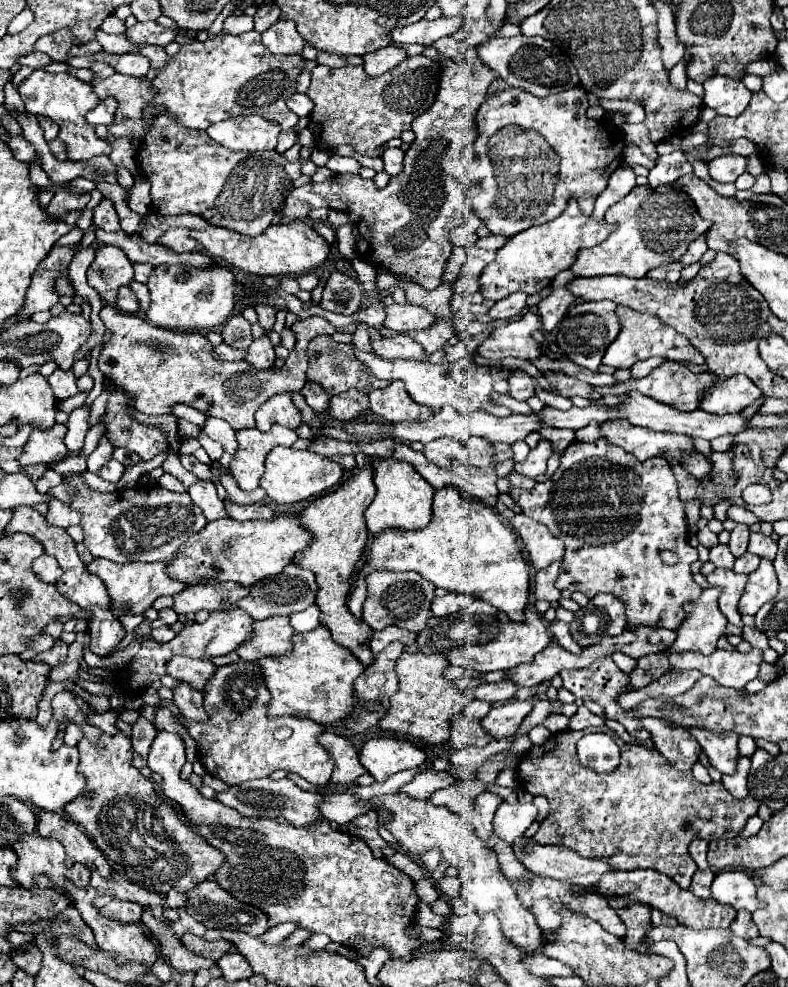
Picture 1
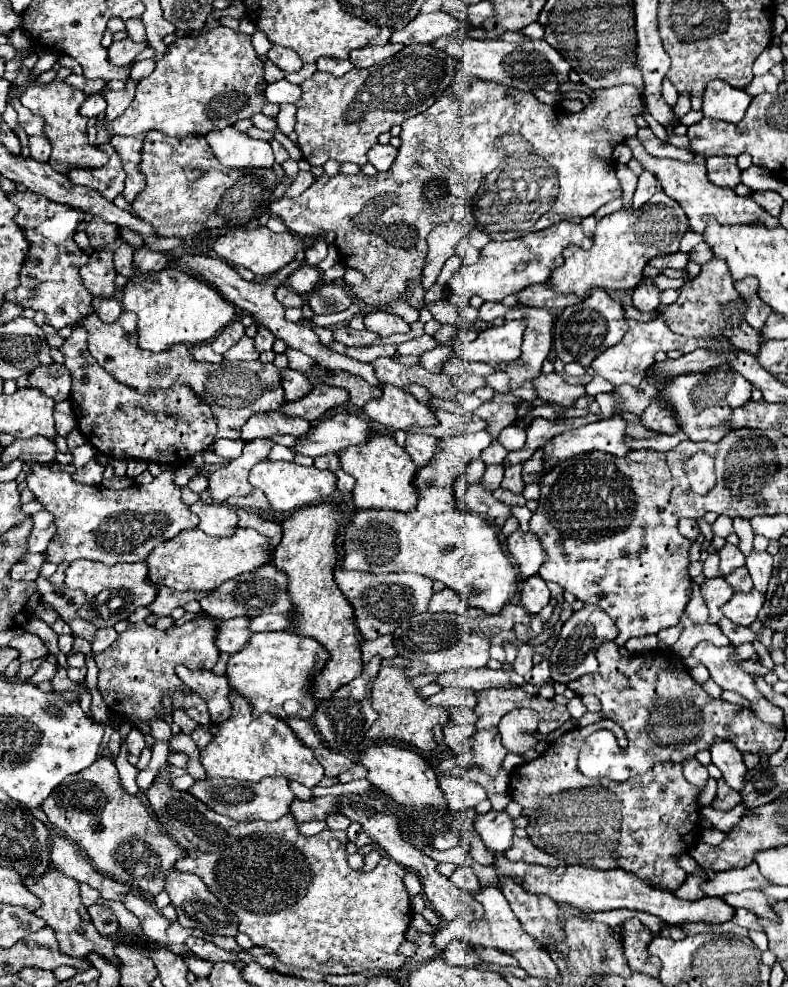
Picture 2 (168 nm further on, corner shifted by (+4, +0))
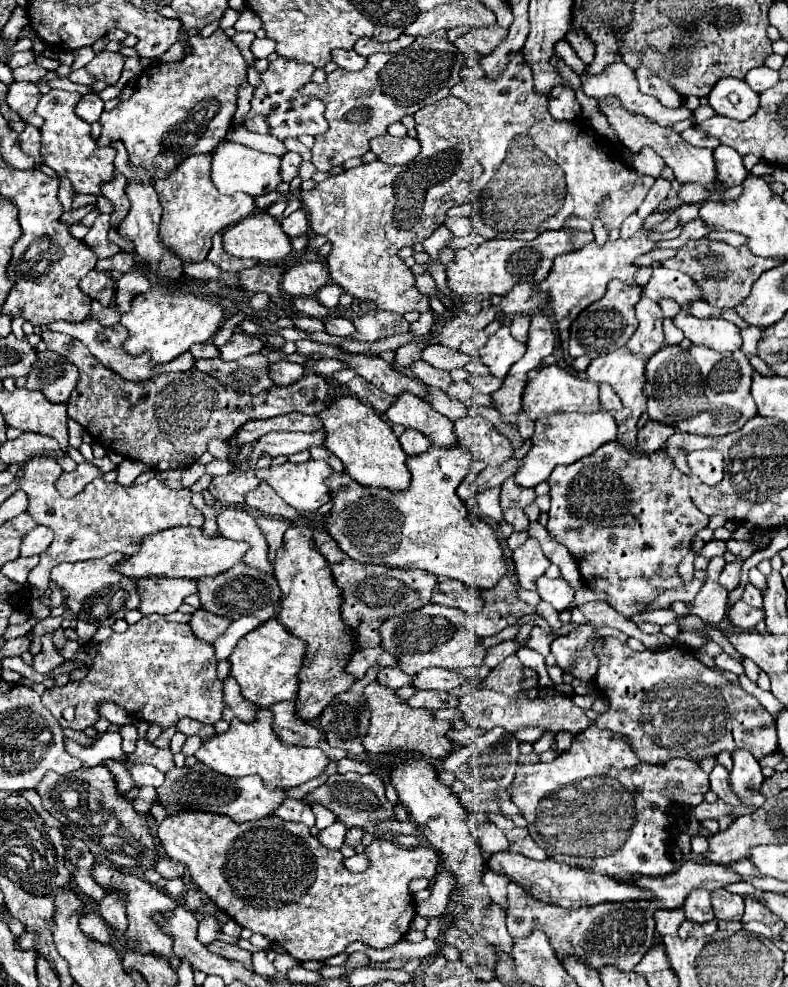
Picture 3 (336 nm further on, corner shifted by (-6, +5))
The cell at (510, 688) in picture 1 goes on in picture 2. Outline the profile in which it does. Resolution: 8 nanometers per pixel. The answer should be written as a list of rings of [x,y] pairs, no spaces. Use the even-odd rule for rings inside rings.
[[[448,687],[448,689],[442,689],[438,691],[436,695],[428,697],[426,699],[428,705],[440,705],[440,707],[474,707],[476,705],[476,695],[474,691],[466,691],[464,689],[458,689],[458,687]]]

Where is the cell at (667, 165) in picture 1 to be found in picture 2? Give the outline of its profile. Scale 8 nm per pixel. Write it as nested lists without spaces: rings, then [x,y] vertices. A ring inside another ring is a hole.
[[[644,171],[642,177],[639,177],[638,180],[638,191],[633,195],[633,209],[642,207],[642,205],[644,205],[644,203],[646,203],[658,189],[660,189],[660,185],[658,185],[656,177],[652,173]]]

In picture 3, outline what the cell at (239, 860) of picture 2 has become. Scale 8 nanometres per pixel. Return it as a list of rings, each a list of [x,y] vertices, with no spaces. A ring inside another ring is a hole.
[[[180,812],[168,814],[158,828],[160,844],[166,854],[188,868],[190,878],[240,926],[258,932],[270,942],[288,950],[298,962],[328,960],[348,948],[352,942],[364,942],[376,950],[398,944],[410,930],[416,914],[414,898],[408,888],[414,878],[432,880],[438,872],[438,852],[430,846],[412,850],[398,848],[386,838],[376,838],[368,848],[370,868],[362,874],[346,870],[340,850],[322,846],[304,824],[280,820],[278,816],[260,818],[256,822],[236,824],[230,816],[212,816],[212,812]]]

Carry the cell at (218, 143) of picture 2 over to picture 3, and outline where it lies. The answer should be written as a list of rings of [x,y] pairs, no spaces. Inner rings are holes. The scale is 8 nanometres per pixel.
[[[220,140],[212,154],[212,182],[218,188],[218,192],[232,196],[236,192],[244,192],[250,196],[262,196],[266,192],[276,190],[276,186],[282,182],[280,174],[280,156],[274,154],[264,154],[258,150],[252,150],[244,144],[230,142],[230,140]]]

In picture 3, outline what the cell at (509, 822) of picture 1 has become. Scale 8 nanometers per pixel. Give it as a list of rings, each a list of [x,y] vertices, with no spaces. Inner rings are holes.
[[[494,822],[480,824],[476,828],[476,840],[478,840],[478,846],[482,848],[482,852],[490,852],[490,854],[510,848],[508,838],[504,836],[504,832]]]

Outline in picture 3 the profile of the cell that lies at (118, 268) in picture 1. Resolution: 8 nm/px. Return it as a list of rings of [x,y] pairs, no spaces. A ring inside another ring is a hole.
[[[90,270],[82,280],[80,280],[80,288],[82,292],[86,292],[88,296],[96,298],[100,304],[112,304],[114,300],[114,280],[110,276],[110,272],[106,270]]]

